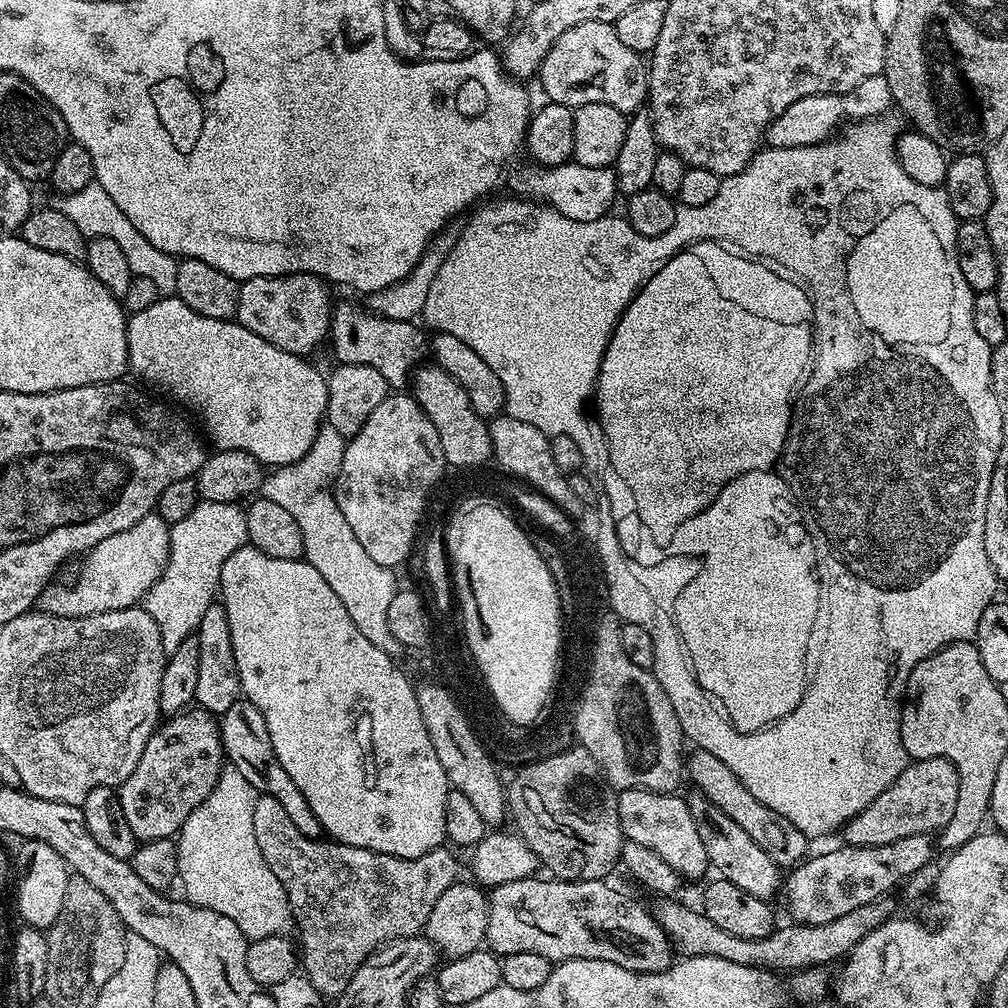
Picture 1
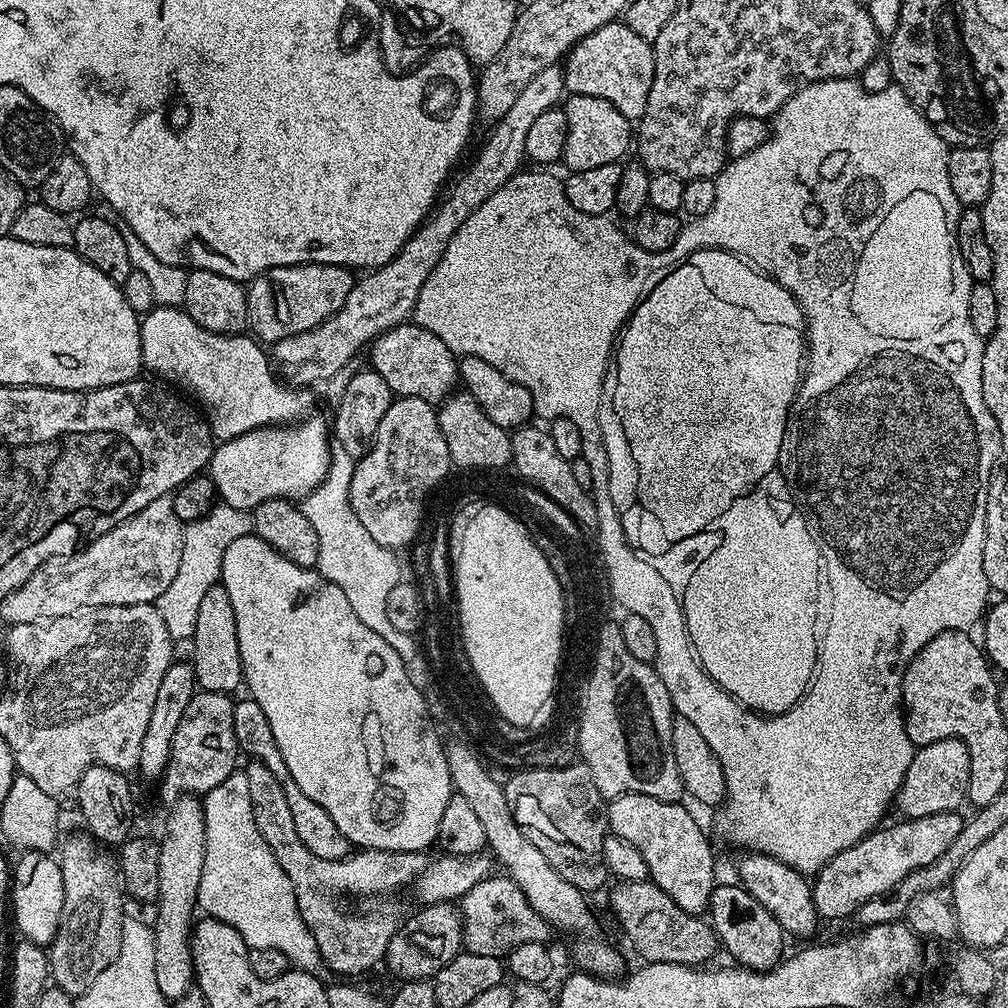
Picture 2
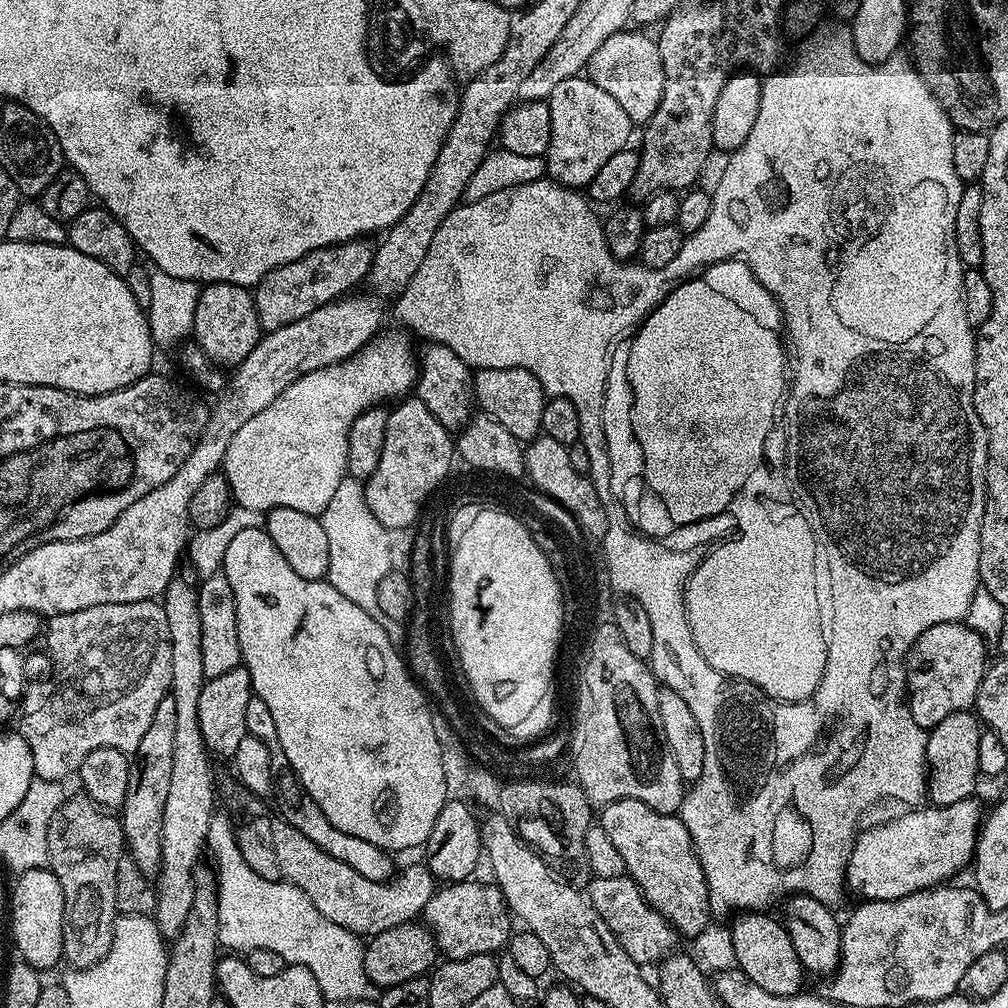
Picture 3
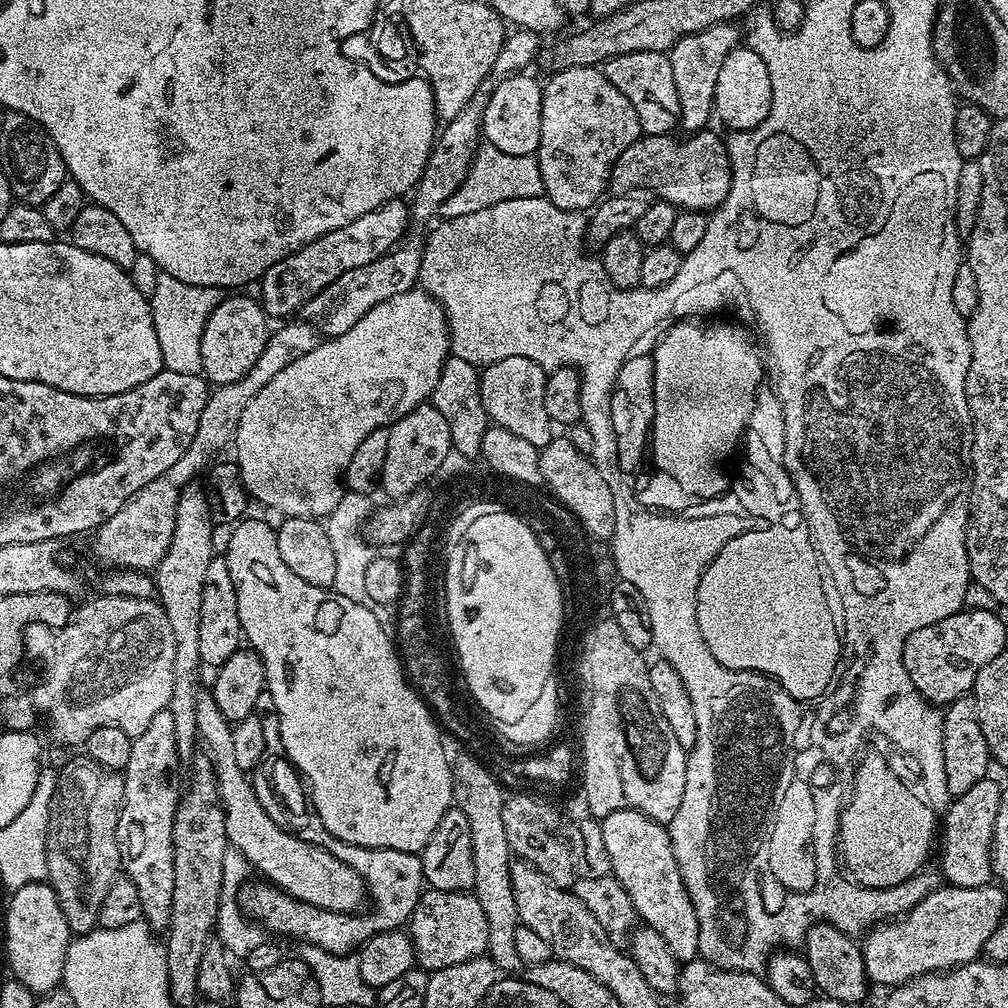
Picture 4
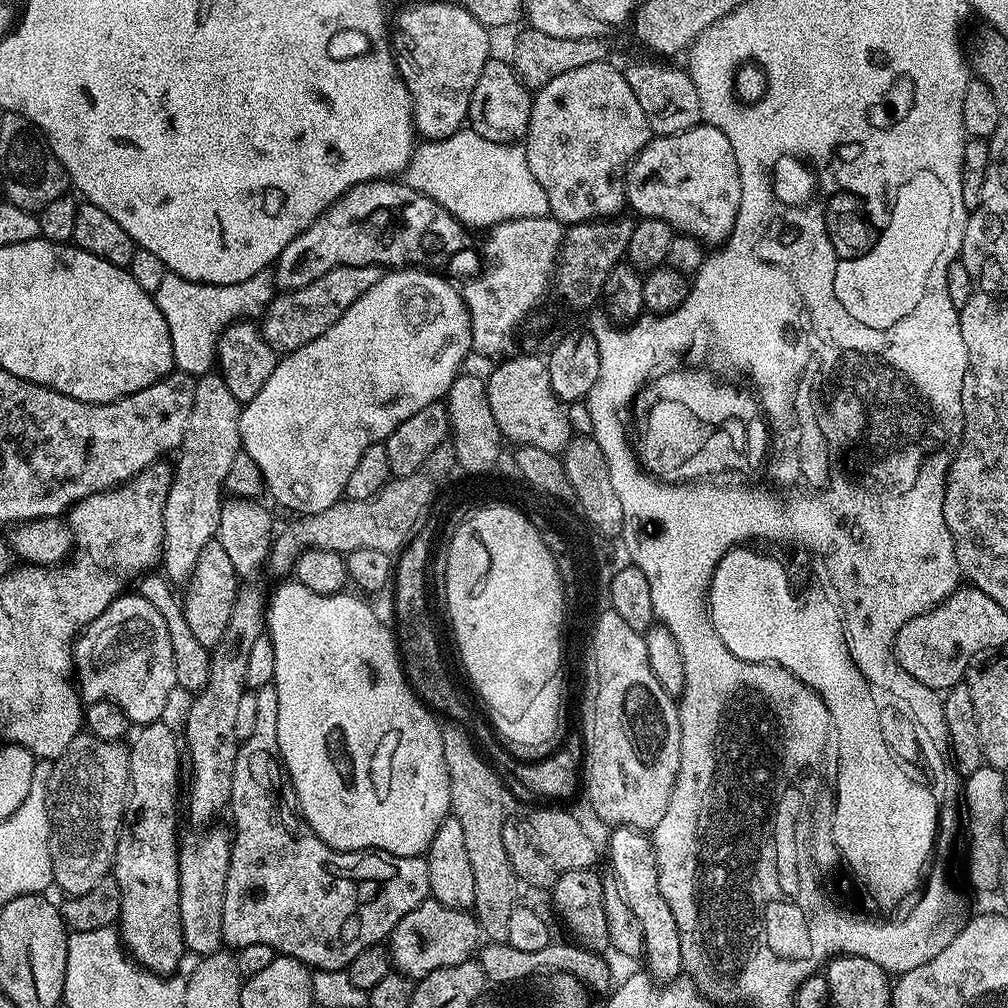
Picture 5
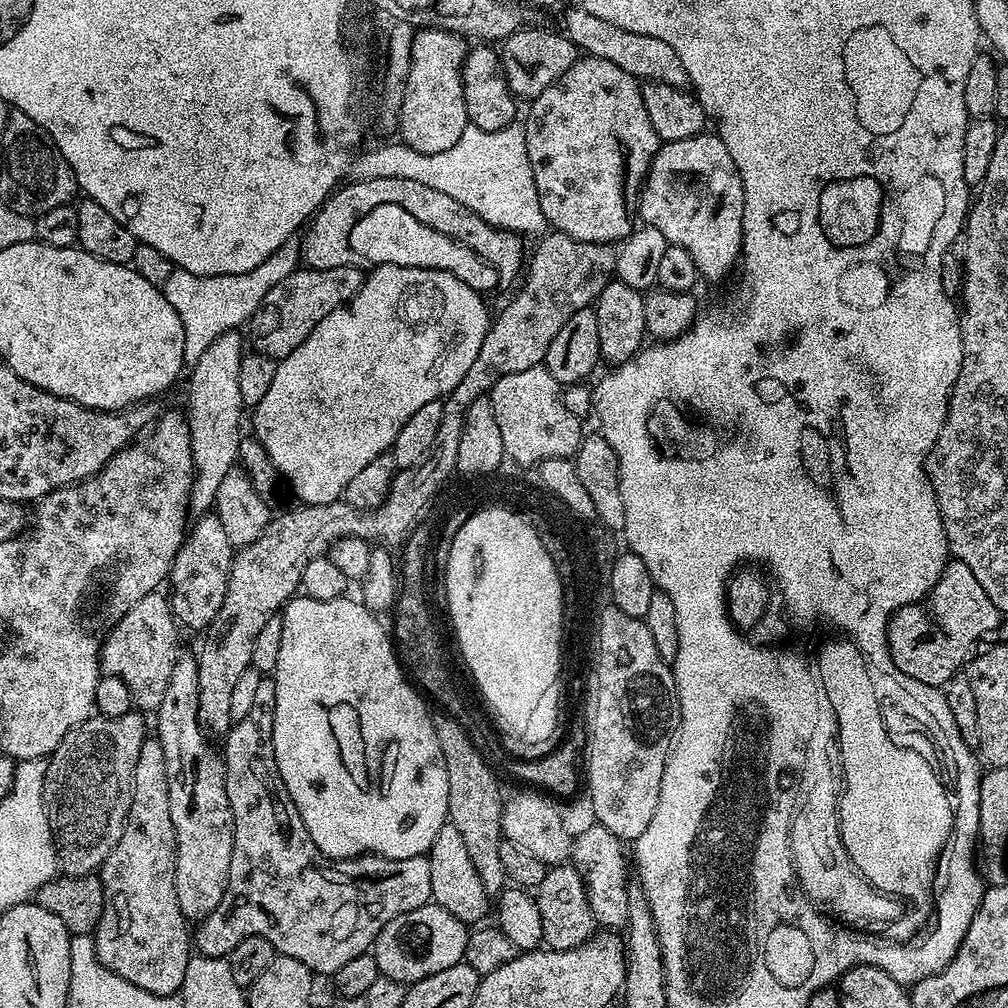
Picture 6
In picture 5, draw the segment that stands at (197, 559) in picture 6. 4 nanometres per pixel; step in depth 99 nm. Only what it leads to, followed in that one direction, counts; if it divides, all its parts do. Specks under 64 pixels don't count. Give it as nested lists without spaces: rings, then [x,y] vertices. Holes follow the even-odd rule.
[[[218,542],[208,544],[202,554],[198,554],[198,562],[194,562],[194,570],[183,588],[182,605],[190,631],[194,638],[198,638],[198,642],[202,642],[202,646],[211,650],[216,647],[230,622],[230,610],[234,606],[238,591],[238,577],[234,562],[230,562],[230,554],[226,554],[226,550]]]

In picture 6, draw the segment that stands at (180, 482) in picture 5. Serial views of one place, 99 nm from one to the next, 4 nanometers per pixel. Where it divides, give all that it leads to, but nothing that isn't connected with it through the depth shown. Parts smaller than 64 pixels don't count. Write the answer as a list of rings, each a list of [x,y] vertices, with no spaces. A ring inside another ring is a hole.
[[[233,330],[210,342],[206,354],[202,354],[187,373],[186,419],[192,447],[192,492],[188,495],[188,503],[196,514],[207,513],[215,505],[218,485],[228,472],[233,471],[240,454],[240,419],[244,412],[246,416],[242,390],[238,390],[238,366],[246,351],[246,340],[240,334]]]

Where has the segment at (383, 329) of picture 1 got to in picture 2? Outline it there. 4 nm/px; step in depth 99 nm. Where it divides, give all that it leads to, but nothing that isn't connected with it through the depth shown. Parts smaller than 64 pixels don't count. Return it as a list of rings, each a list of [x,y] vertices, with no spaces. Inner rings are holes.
[[[405,322],[386,330],[371,342],[371,350],[371,371],[379,374],[385,380],[389,393],[397,397],[417,396],[436,402],[453,395],[457,387],[460,369],[456,353],[446,346],[446,342],[442,342],[442,338],[437,338],[430,334],[430,330],[414,322]]]

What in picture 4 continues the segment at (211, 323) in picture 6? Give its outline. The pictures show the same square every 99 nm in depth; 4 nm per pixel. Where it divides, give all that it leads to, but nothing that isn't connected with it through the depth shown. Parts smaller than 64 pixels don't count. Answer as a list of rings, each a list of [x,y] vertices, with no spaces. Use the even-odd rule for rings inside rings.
[[[160,275],[158,286],[150,298],[154,334],[158,334],[158,346],[162,346],[162,362],[165,369],[174,374],[202,373],[202,332],[210,314],[220,305],[222,292],[219,287],[206,284],[178,282],[173,276]]]

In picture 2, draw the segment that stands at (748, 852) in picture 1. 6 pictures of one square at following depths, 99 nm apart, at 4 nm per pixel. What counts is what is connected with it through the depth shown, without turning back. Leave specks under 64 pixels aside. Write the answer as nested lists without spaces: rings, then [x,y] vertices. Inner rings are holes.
[[[748,854],[745,857],[740,864],[739,883],[750,894],[754,894],[754,898],[758,898],[758,902],[762,902],[770,914],[774,914],[778,926],[782,926],[789,937],[814,931],[818,917],[809,877],[797,868],[791,868],[784,860],[775,860],[773,856]]]

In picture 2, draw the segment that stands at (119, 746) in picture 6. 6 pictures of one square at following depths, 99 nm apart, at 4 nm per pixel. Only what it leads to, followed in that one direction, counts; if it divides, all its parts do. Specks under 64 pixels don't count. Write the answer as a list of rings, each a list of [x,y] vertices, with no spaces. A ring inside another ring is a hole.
[[[83,835],[70,837],[58,848],[64,913],[58,934],[47,949],[51,983],[73,998],[81,996],[94,978],[116,961],[122,950],[122,926],[126,919],[123,912],[125,897],[118,883],[118,868],[113,857],[111,860],[91,835]]]

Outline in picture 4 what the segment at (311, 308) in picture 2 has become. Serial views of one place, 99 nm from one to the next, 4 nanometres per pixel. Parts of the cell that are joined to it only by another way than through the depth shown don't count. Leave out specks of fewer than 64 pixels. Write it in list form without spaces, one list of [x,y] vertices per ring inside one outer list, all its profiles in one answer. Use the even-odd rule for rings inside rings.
[[[403,199],[391,200],[370,210],[370,214],[362,214],[362,218],[354,218],[354,222],[338,230],[330,230],[330,234],[322,234],[322,238],[314,238],[314,242],[302,246],[302,250],[290,254],[284,261],[274,262],[274,266],[270,266],[258,281],[258,299],[264,311],[272,318],[295,317],[304,304],[310,302],[314,294],[330,286],[334,278],[346,274],[346,270],[358,270],[358,266],[366,266],[377,256],[391,252],[405,239],[408,224],[409,205]]]

